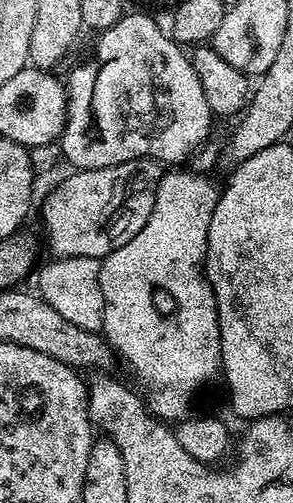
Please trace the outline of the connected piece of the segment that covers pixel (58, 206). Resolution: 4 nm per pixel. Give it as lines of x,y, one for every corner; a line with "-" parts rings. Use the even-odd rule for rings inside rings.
142,159
122,162
118,166
105,168
82,168
69,171
65,180
60,180
52,188
52,193
44,200
40,216
44,219
44,240
53,257
90,258
103,261
118,246
126,246
150,218
156,201
156,187
160,185
162,168
155,160

